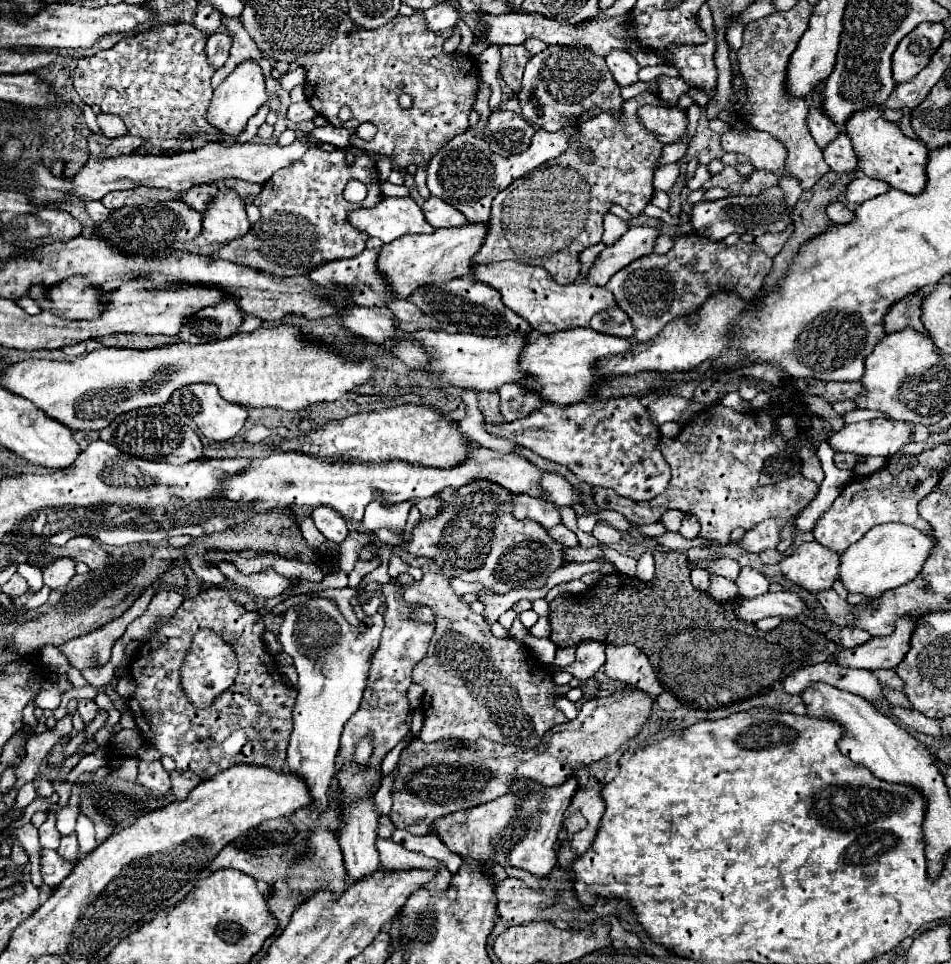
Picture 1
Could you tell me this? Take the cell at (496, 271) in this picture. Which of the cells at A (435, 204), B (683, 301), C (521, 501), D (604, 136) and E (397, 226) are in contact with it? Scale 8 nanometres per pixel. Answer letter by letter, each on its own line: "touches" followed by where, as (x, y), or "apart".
A: apart
B: touches (612, 295)
C: apart
D: touches (528, 264)
E: apart

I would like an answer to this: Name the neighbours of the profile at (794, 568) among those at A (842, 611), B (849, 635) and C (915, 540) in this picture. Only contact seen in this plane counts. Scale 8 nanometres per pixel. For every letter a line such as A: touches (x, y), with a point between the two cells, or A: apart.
A: touches (823, 590)
B: apart
C: touches (839, 566)

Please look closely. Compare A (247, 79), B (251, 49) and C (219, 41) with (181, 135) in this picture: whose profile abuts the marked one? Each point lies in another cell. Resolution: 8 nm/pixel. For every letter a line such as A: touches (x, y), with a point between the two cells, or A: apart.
A: touches (205, 118)
B: touches (210, 81)
C: touches (206, 57)

